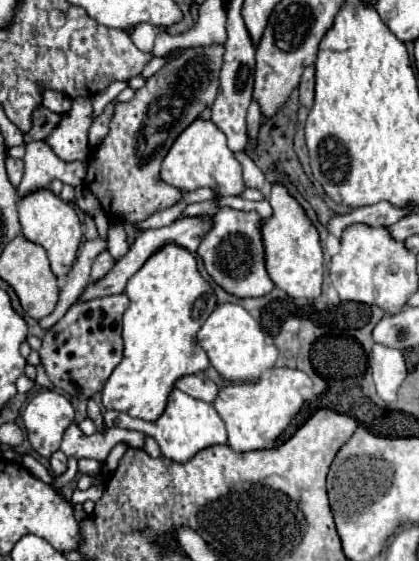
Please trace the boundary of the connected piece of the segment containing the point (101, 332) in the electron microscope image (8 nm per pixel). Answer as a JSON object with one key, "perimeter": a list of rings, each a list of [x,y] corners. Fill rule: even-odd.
{"perimeter":[[[125,293],[85,303],[77,301],[77,305],[73,305],[73,309],[69,309],[69,313],[65,313],[65,317],[47,331],[39,355],[45,365],[45,373],[55,387],[77,399],[89,399],[103,389],[105,381],[123,359],[121,317],[127,307],[129,297]]]}

